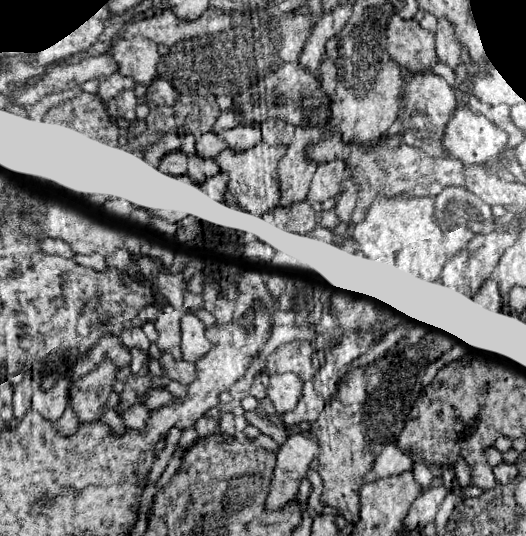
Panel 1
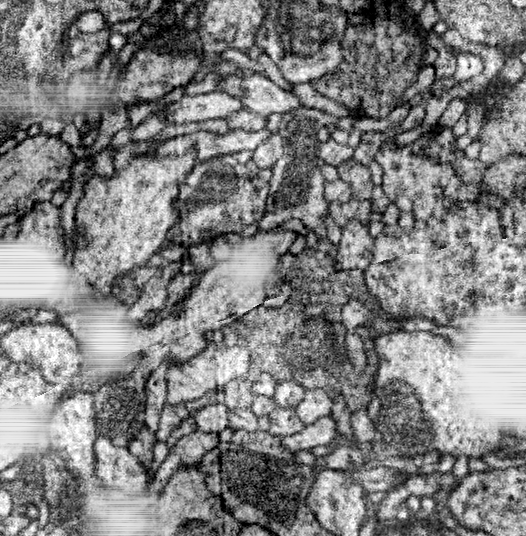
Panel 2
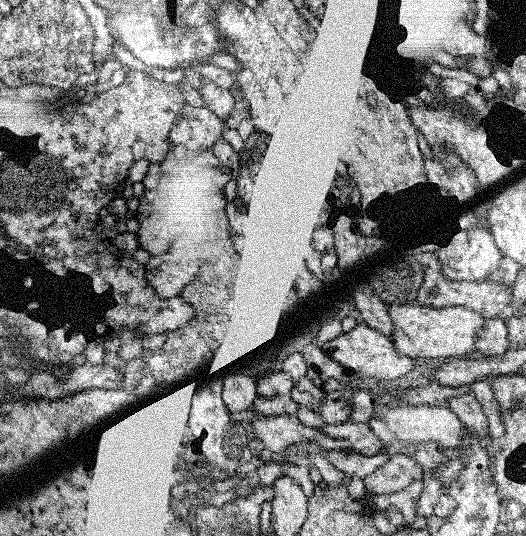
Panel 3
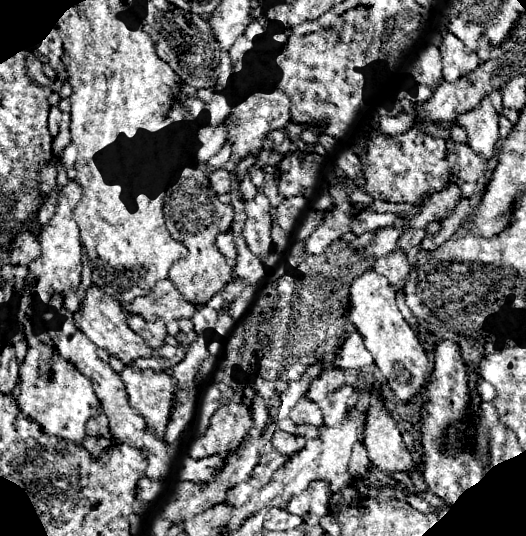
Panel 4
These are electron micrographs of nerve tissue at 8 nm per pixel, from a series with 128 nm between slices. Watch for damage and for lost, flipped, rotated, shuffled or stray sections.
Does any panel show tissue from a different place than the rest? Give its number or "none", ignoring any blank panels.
none

